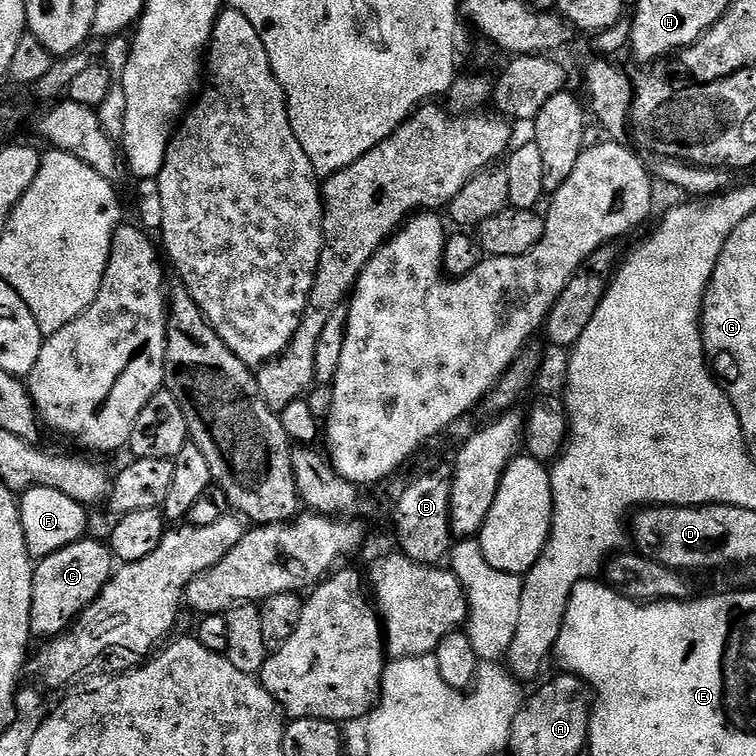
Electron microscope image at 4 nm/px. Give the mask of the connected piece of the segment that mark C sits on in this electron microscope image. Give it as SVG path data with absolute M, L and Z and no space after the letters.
M83 538L41 559L32 569L30 626L33 637L55 638L68 631L80 613L100 596L114 571L111 547Z

